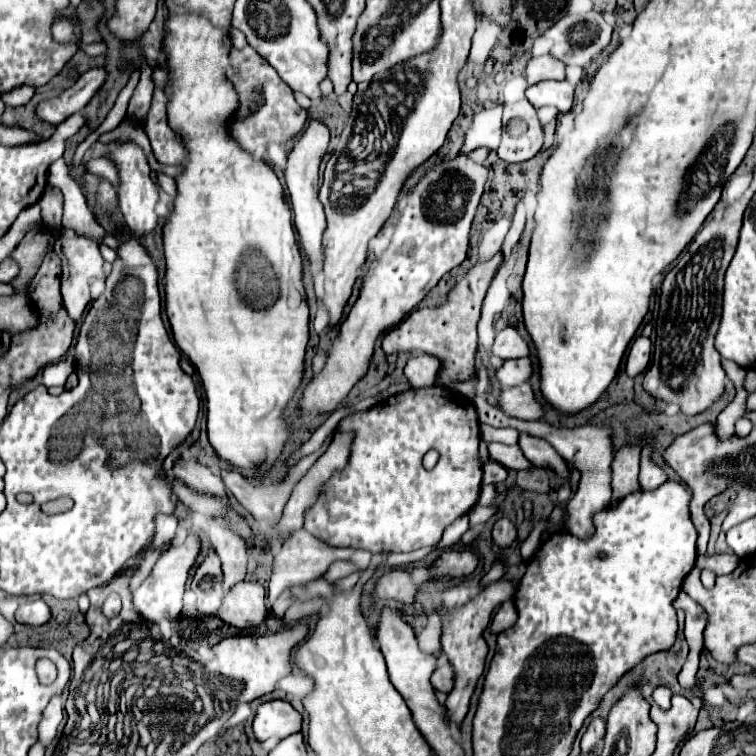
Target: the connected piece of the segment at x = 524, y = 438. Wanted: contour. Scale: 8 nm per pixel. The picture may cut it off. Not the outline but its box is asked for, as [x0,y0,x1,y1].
[519,432,569,476]

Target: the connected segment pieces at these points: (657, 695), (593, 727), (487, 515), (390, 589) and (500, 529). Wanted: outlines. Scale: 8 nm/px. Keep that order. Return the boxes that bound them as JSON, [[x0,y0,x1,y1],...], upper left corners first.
[[653,688,671,710],[581,718,605,754],[468,504,498,526],[373,570,417,604],[493,518,517,546]]

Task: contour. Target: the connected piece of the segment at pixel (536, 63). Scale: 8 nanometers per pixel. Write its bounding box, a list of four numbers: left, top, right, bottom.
[523,54,565,86]

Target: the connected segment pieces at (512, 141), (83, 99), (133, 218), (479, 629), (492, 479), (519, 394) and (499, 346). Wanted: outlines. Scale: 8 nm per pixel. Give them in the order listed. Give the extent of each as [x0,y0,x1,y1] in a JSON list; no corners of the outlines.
[[499,100,543,162],[37,68,107,126],[111,142,159,238],[435,582,515,726],[482,461,508,484],[497,384,543,420],[491,326,529,360]]

